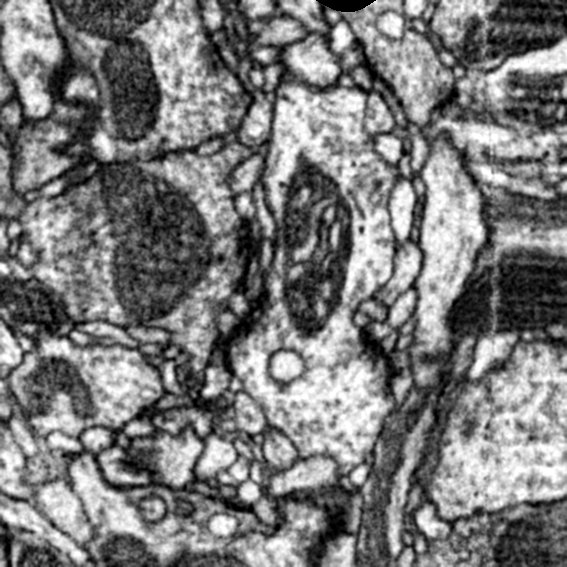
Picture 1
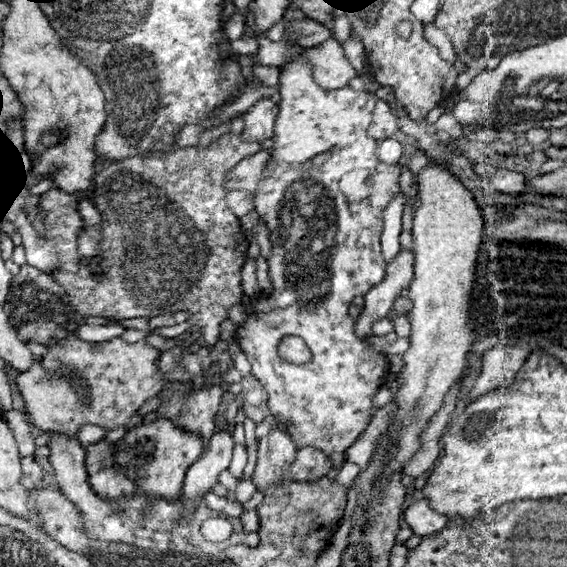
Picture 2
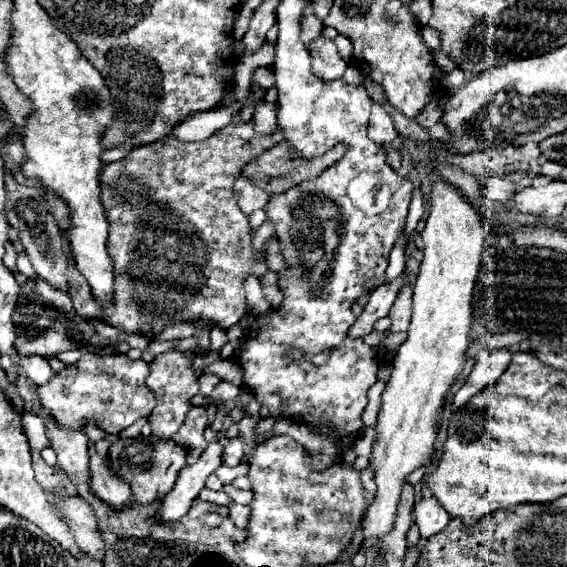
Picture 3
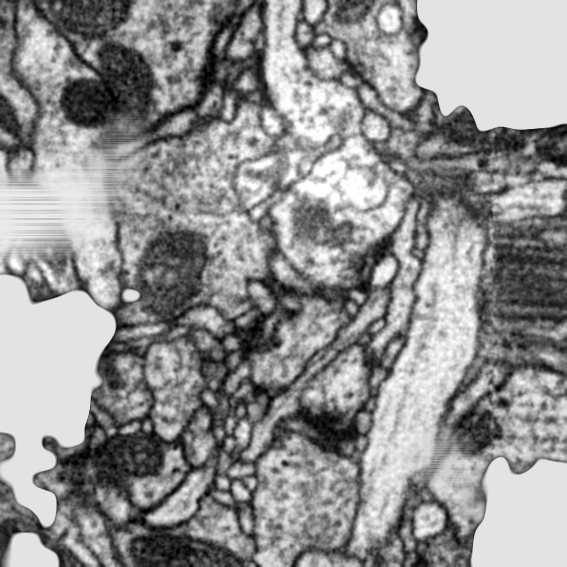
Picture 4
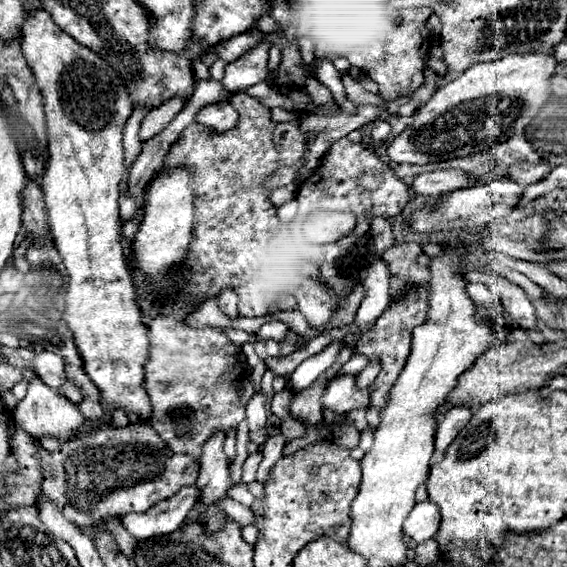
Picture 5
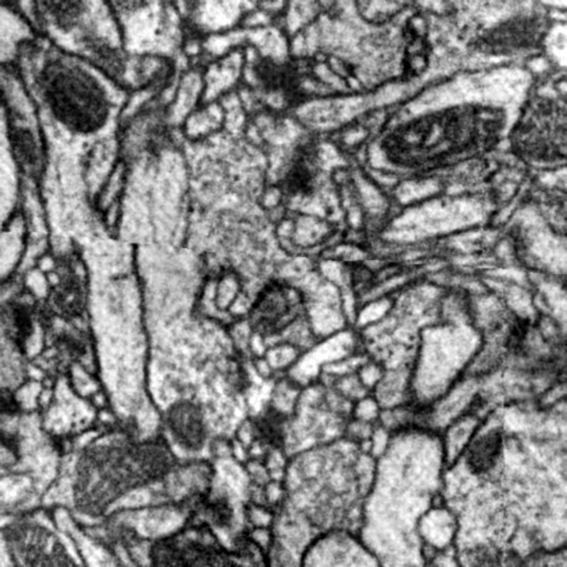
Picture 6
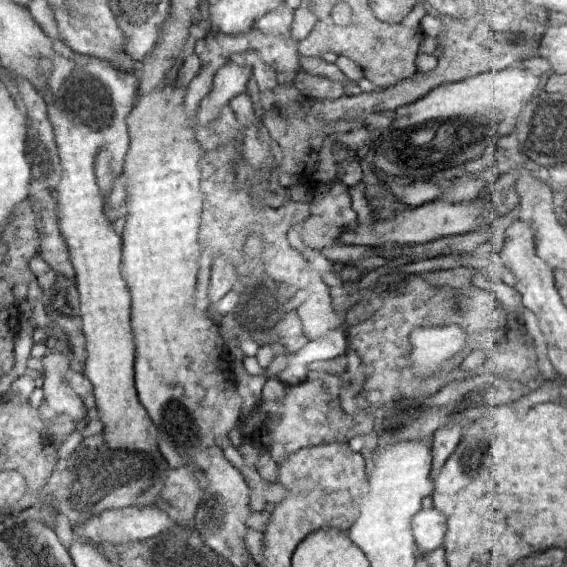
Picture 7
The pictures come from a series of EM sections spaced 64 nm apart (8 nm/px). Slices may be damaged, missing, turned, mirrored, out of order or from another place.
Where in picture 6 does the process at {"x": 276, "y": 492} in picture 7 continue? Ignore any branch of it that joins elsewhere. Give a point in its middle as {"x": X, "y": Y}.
{"x": 275, "y": 492}

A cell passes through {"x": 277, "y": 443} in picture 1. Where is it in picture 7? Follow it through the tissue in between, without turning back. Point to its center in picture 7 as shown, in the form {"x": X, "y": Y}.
{"x": 325, "y": 484}

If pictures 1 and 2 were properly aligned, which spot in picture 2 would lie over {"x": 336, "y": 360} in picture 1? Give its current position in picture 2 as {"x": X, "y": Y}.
{"x": 335, "y": 352}

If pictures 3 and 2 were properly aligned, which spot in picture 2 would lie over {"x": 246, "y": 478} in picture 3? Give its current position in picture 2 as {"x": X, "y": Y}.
{"x": 251, "y": 484}

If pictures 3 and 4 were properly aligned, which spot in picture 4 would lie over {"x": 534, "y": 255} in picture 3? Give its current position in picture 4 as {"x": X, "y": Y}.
{"x": 540, "y": 251}

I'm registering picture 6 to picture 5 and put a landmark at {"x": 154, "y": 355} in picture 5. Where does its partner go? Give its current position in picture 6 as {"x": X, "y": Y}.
{"x": 157, "y": 357}

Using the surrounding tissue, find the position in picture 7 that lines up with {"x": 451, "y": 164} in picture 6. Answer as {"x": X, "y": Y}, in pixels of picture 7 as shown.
{"x": 462, "y": 165}

